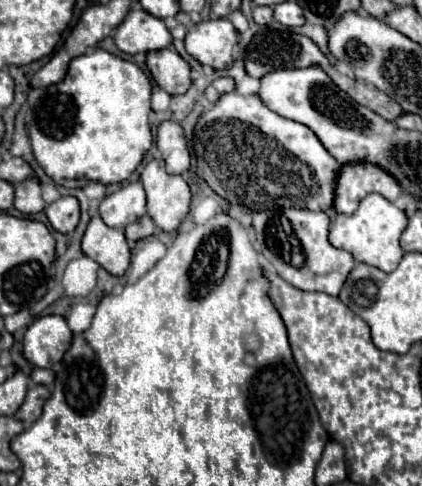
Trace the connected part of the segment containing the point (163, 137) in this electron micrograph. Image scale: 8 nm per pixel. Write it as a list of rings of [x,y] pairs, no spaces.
[[[174,121],[160,123],[156,145],[166,161],[166,171],[170,175],[182,175],[190,171],[190,151],[180,123]]]

